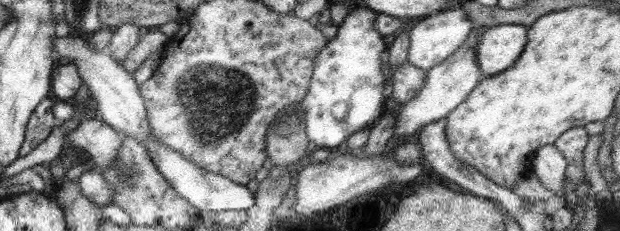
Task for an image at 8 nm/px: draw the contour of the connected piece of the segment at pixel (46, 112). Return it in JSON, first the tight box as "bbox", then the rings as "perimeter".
{"bbox":[19,96,62,156],"perimeter":[[[52,96],[42,98],[40,104],[34,108],[34,113],[25,128],[25,139],[21,144],[19,156],[26,156],[35,146],[38,146],[52,132],[55,126],[62,123],[60,119],[54,119],[52,106],[56,100]]]}

